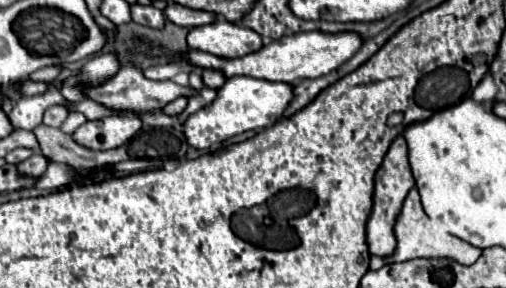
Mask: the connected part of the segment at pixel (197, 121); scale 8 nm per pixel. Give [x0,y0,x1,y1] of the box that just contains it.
[185,77,295,151]

